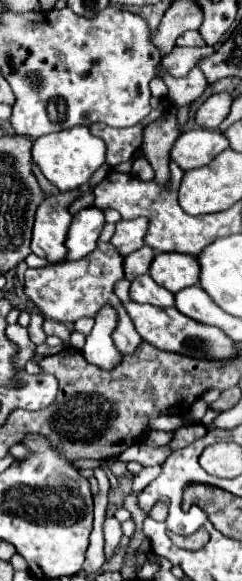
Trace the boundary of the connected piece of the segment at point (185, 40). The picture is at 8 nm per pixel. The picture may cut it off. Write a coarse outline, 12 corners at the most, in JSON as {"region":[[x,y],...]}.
{"region":[[198,30],[178,36],[176,46],[206,46]]}

